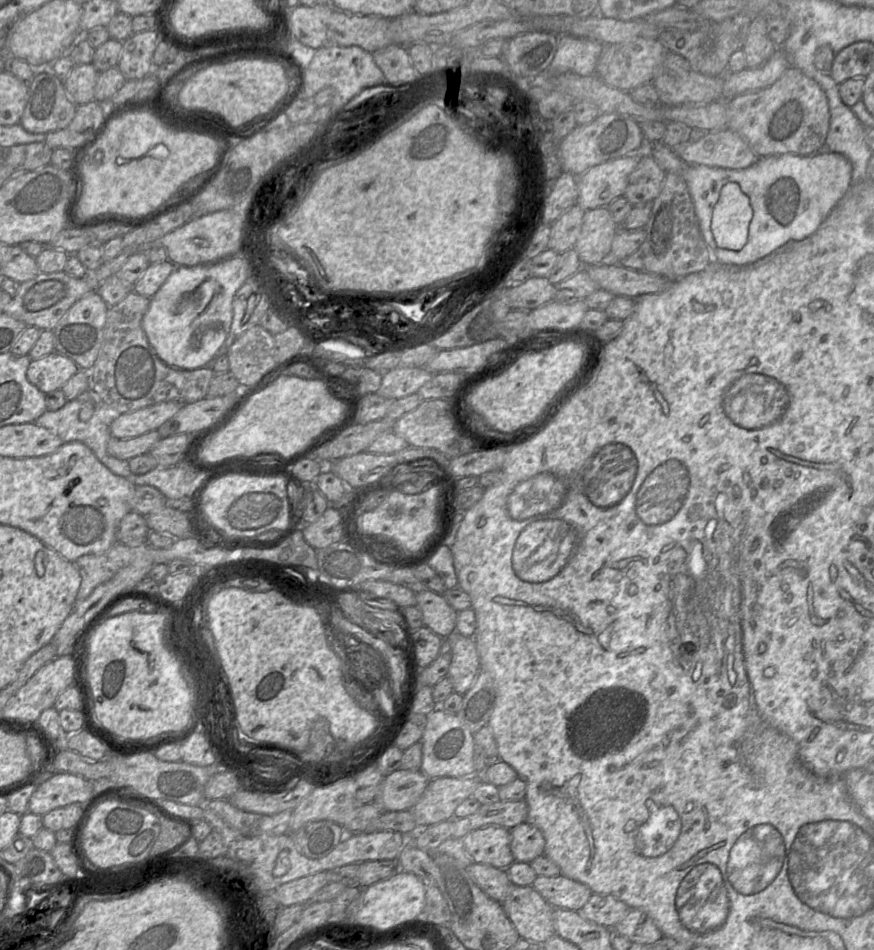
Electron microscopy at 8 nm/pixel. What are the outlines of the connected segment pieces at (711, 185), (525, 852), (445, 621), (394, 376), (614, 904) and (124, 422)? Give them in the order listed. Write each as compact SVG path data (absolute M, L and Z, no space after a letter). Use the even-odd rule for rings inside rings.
M822 149L814 155L800 156L784 154L760 157L759 160L743 169L727 169L705 165L689 165L679 173L685 180L691 195L700 233L713 252L713 261L718 265L743 267L762 258L776 254L788 246L810 237L822 224L830 212L840 203L851 187L852 166L847 158L839 153ZM730 182L737 183L750 200L753 216L748 227L746 244L740 250L718 248L711 232L713 208L720 197L722 187Z
M523 822L510 830L511 851L515 861L530 863L545 853L545 837L536 826Z
M423 590L416 594L416 605L423 615L424 626L441 638L447 638L456 630L457 611L444 599L442 594Z
M398 366L385 372L376 393L387 399L399 399L417 393L432 374L425 368Z
M593 892L580 912L586 919L612 929L630 910L626 903L613 895Z
M165 401L120 414L110 424L110 435L113 438L126 439L157 430L182 406L182 403L176 401Z

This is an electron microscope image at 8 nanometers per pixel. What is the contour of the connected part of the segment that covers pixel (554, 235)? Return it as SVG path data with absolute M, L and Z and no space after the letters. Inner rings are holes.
M577 203L566 210L551 225L547 248L561 254L573 248L581 231L585 214Z

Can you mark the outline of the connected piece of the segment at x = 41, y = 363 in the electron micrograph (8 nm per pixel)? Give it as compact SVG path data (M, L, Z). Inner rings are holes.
M53 351L39 359L31 360L26 376L30 383L47 394L61 389L78 370L75 361Z

